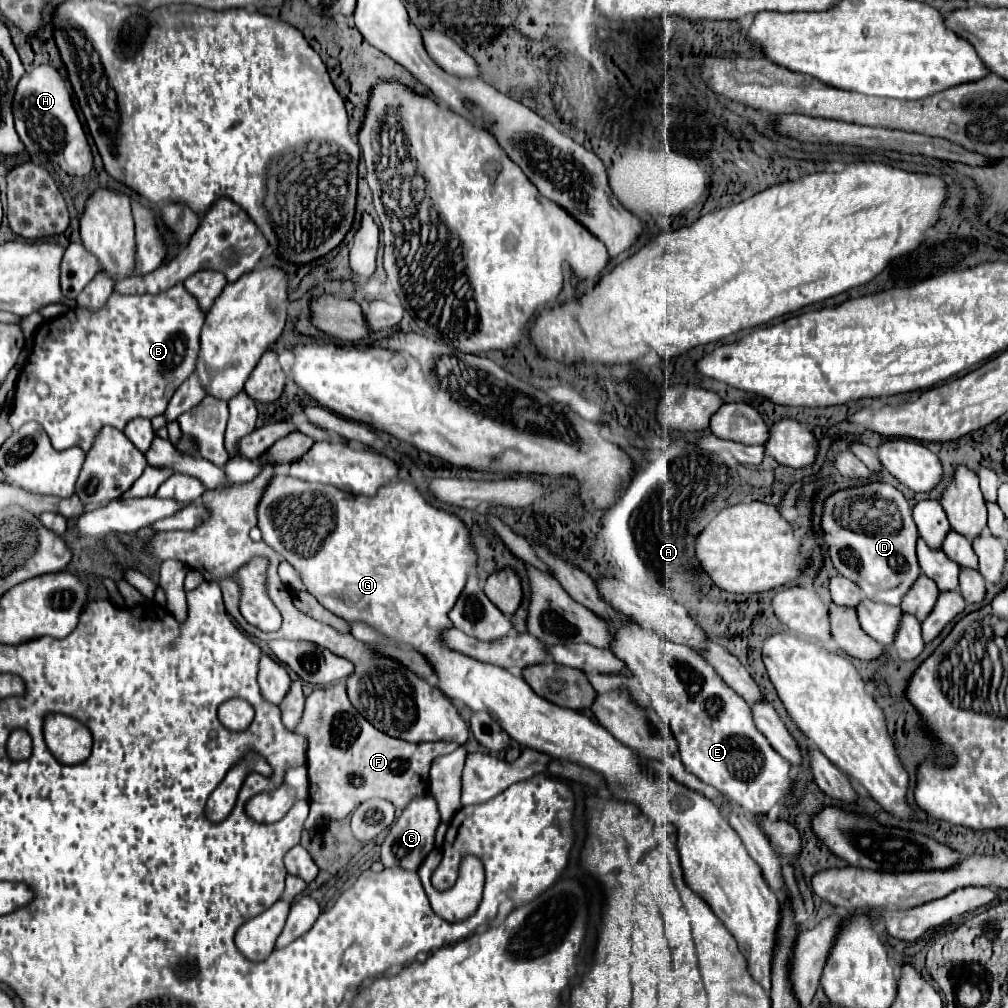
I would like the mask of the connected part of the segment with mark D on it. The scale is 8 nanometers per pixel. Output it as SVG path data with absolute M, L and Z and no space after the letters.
M872 482L832 494L824 504L822 530L834 568L844 578L856 582L868 600L900 606L902 596L920 576L916 560L918 530L912 520L912 508L900 490Z

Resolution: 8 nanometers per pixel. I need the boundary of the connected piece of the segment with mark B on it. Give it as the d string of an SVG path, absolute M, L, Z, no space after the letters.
M176 284L176 288L168 288L168 292L162 292L162 294L134 294L134 296L122 296L122 294L116 294L112 292L112 296L106 300L104 308L100 308L100 312L88 312L88 308L70 308L66 310L64 314L56 316L54 320L46 320L42 322L36 332L34 332L34 348L32 348L32 354L26 362L26 366L20 370L18 374L18 382L16 382L16 400L12 404L12 410L10 410L10 424L14 430L18 430L22 424L34 420L38 422L52 446L56 450L66 450L66 448L72 448L72 446L80 446L84 452L90 450L92 442L94 442L94 436L96 432L102 428L102 426L114 426L118 430L122 430L130 420L134 418L154 418L158 414L164 412L168 400L172 398L174 390L194 372L196 368L196 358L198 358L198 346L200 346L200 328L204 324L204 318L206 318L206 312L200 308L200 304L196 304L196 298L192 294L186 292L184 284Z

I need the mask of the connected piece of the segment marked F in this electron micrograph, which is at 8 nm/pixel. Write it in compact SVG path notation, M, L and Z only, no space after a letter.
M316 688L306 696L306 706L296 726L298 734L308 736L310 758L310 814L304 828L310 830L318 822L342 820L366 798L388 798L396 808L404 810L416 796L428 790L428 770L434 758L454 752L454 742L420 742L410 744L376 730L350 704L346 692L328 692Z

